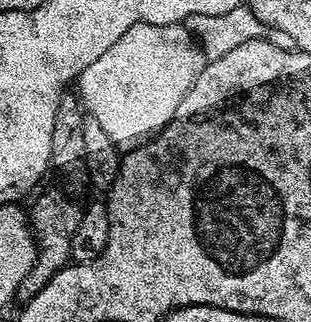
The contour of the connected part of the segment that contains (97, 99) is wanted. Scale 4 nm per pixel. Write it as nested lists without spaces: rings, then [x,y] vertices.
[[[137,23],[97,62],[93,62],[77,78],[78,95],[84,109],[89,111],[90,117],[101,122],[101,128],[116,145],[134,145],[136,142],[146,141],[162,132],[163,127],[177,114],[177,106],[181,106],[181,98],[189,94],[193,82],[201,74],[201,70],[207,65],[208,59],[200,48],[199,41],[192,35],[191,29],[183,24],[145,24]]]

